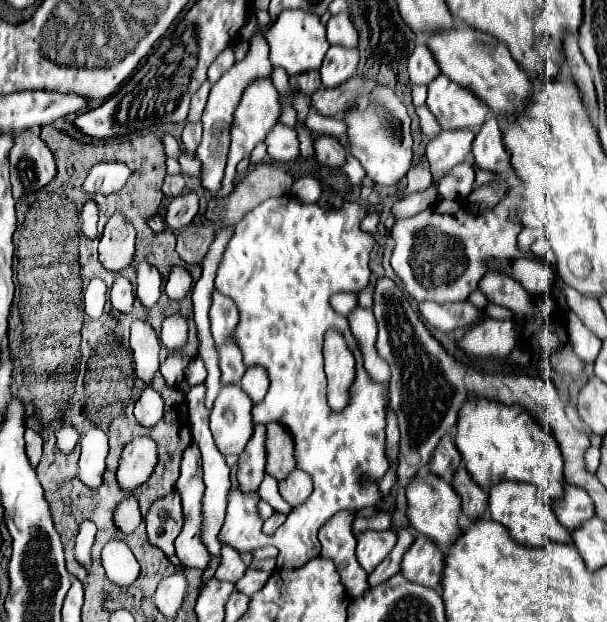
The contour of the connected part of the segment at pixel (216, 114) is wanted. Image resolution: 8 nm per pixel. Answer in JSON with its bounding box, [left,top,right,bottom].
[196,33,272,193]

